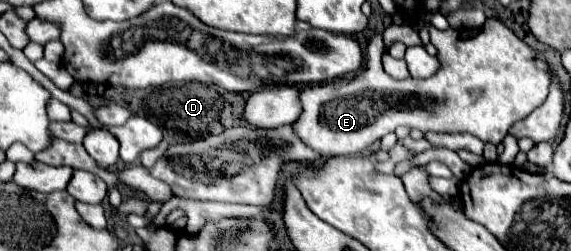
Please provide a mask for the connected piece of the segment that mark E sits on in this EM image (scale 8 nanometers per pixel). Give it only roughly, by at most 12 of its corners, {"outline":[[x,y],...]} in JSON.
{"outline":[[499,19],[429,25],[441,69],[305,87],[295,135],[355,155],[399,125],[499,143],[550,69]]}

